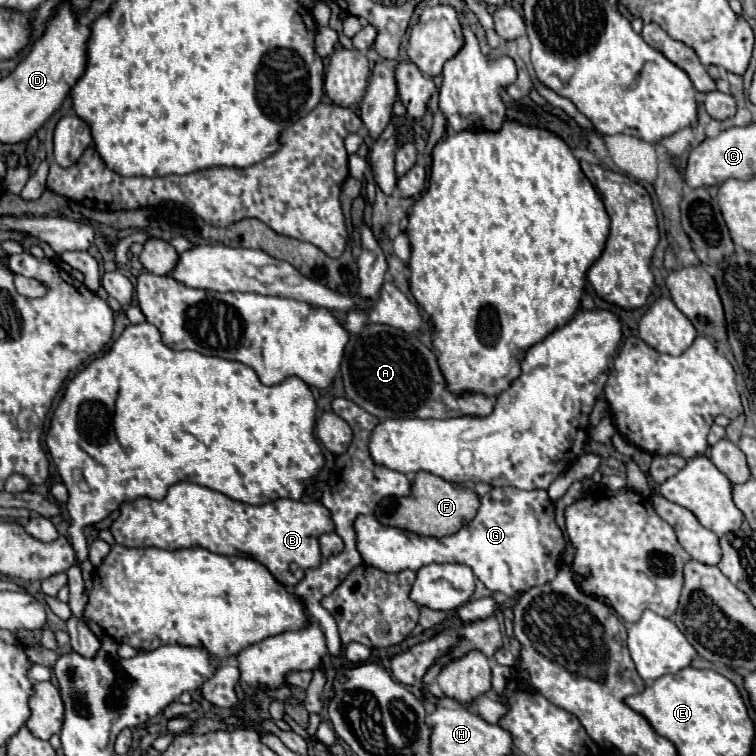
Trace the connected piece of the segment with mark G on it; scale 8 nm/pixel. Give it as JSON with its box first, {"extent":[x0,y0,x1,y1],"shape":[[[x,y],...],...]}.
{"extent":[354,488,564,596],"shape":[[[492,488],[482,496],[480,512],[472,518],[472,522],[464,524],[456,534],[442,538],[418,536],[406,530],[398,530],[392,526],[382,526],[374,516],[358,516],[354,522],[358,534],[358,552],[368,566],[376,566],[384,572],[400,572],[400,570],[420,570],[432,562],[458,562],[472,568],[474,576],[492,592],[502,592],[506,596],[524,594],[532,586],[542,586],[550,582],[558,574],[558,558],[564,552],[564,536],[554,520],[554,502],[548,498],[546,490],[516,490],[516,488]]]}

